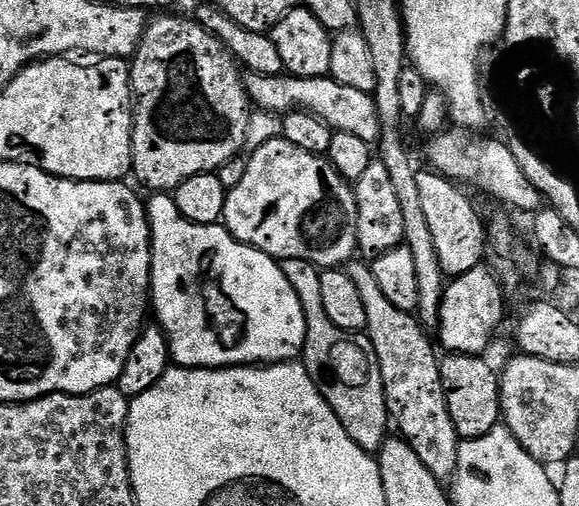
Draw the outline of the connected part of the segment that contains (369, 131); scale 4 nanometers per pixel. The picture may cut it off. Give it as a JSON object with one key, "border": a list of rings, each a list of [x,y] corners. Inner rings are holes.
{"border":[[[248,72],[243,75],[243,79],[244,87],[248,90],[248,97],[253,107],[269,110],[281,116],[293,110],[304,110],[308,114],[318,116],[333,132],[353,134],[358,136],[358,140],[366,140],[369,144],[379,143],[380,117],[376,101],[372,99],[372,95],[362,92],[358,88],[350,88],[347,84],[338,84],[338,80],[334,80],[330,76],[327,78],[293,78],[291,76],[266,76],[265,74]]]}

